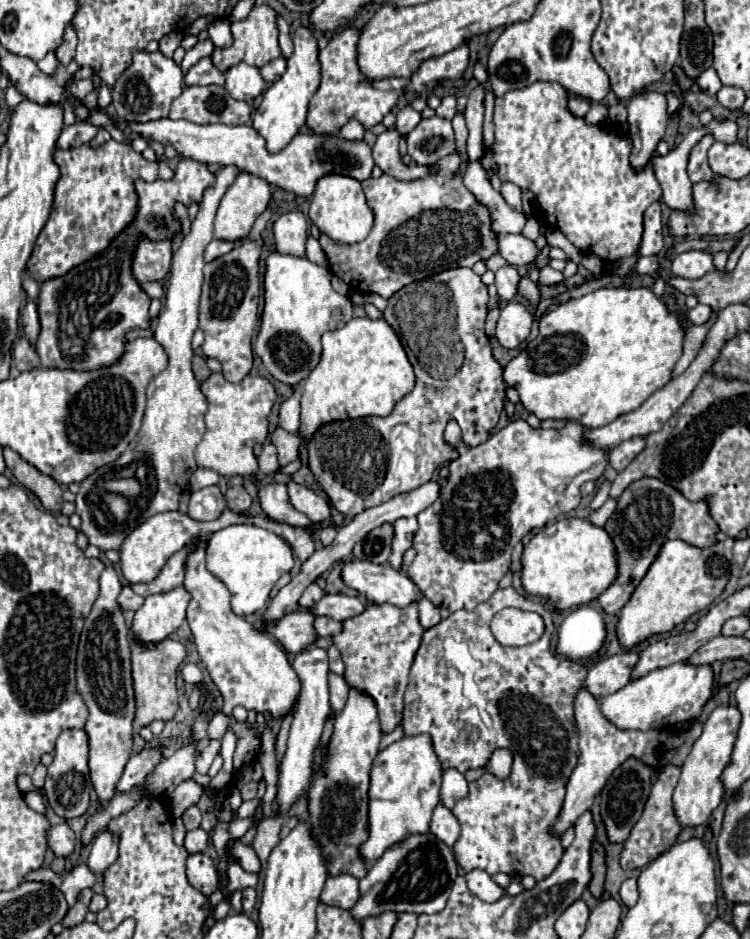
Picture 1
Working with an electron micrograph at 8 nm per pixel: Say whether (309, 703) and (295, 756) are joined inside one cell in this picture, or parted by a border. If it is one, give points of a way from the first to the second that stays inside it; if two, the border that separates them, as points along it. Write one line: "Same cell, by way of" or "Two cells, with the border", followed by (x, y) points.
Same cell, by way of (303, 734), (294, 755)

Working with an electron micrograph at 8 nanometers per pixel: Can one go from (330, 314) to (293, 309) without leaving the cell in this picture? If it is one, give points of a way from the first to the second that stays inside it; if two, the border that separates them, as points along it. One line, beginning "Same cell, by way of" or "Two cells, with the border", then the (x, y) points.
Same cell, by way of (311, 321)

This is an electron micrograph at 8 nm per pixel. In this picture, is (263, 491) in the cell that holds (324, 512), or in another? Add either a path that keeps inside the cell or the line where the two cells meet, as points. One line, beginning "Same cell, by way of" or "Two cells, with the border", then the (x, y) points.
Two cells, with the border (287, 485), (288, 496), (292, 506), (298, 512), (305, 514), (313, 523)

